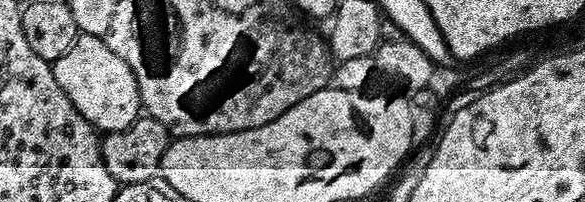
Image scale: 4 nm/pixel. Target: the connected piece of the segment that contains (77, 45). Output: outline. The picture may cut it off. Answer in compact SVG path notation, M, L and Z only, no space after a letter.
M79 34L78 40L53 63L54 76L64 93L95 129L102 133L126 131L140 118L142 98L132 69L104 41L91 35Z

